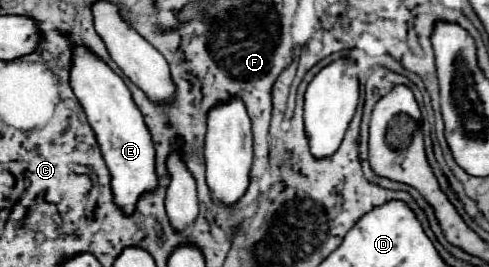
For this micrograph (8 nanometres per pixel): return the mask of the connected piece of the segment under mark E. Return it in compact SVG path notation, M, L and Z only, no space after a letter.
M73 45L73 69L69 69L69 83L95 131L103 159L111 171L115 203L125 213L133 213L139 195L157 187L157 175L153 141L137 105L131 99L131 91L123 79L105 61L101 61L101 57L93 57L93 53L89 53L89 49L81 49L81 45Z

